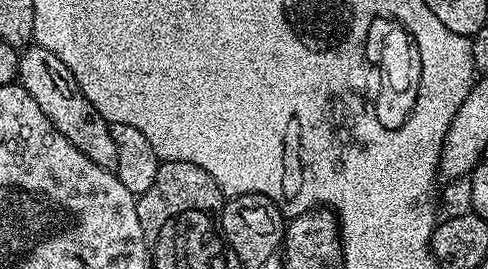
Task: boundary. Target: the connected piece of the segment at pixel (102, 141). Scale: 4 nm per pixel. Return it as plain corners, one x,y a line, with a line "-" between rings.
35,42
27,45
20,52
18,82
28,91
30,98
34,98
34,102
42,106
42,114
46,114
46,118
54,122
56,129
74,147
82,150
82,154
86,154
90,162
98,162
98,166
109,170
114,170
118,166
118,150
114,147
114,138
110,138
108,133
108,121
102,118
102,114
98,114
98,110
94,110
92,103
82,94
74,74
70,74
66,62
62,62
58,54

